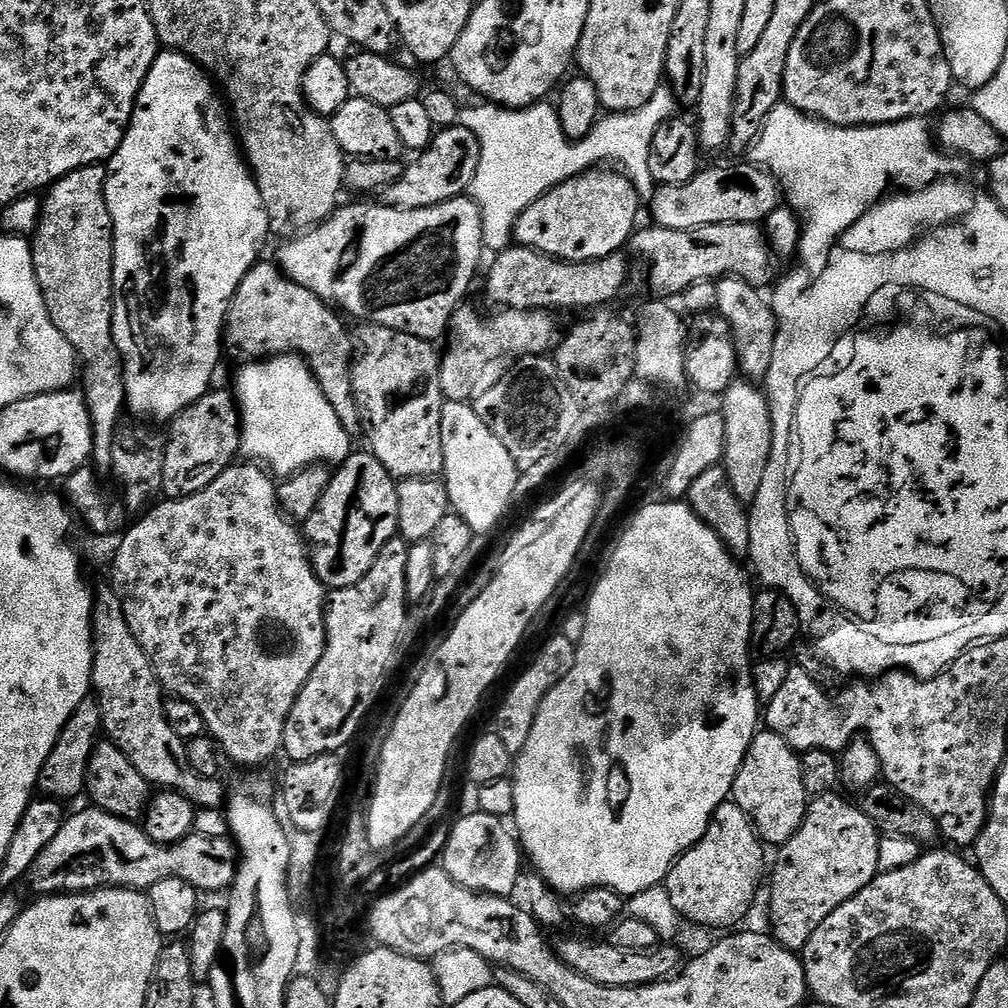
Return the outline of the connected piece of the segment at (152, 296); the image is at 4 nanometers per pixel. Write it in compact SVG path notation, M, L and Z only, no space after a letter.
M164 50L157 55L154 66L150 66L150 74L146 78L146 82L142 86L142 90L136 99L136 108L132 112L132 121L128 124L128 133L122 138L122 142L118 146L118 150L112 155L111 160L107 161L106 168L108 171L108 181L104 184L104 197L106 198L106 206L110 210L110 218L112 219L112 333L114 334L116 349L120 351L120 357L124 360L124 385L126 386L127 392L126 406L130 412L134 411L140 415L137 417L149 421L156 420L158 422L167 423L182 410L189 408L198 398L202 398L213 387L212 375L215 374L216 367L220 364L220 340L222 344L222 333L225 331L226 321L228 319L228 306L231 304L234 294L242 282L242 278L246 278L246 274L249 270L261 259L260 247L263 246L264 239L270 236L268 215L264 209L262 194L256 185L256 178L253 176L251 168L248 167L245 157L242 155L242 148L238 143L238 136L234 131L234 124L230 119L229 109L226 107L217 85L213 83L208 73L205 72L195 60L191 60L189 56L184 56L181 52Z

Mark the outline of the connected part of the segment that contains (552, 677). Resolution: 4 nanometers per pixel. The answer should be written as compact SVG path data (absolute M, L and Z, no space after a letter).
M563 634L552 636L540 648L540 653L532 660L532 665L512 684L512 689L504 696L500 709L496 712L494 730L498 738L506 745L506 750L518 754L522 746L526 746L526 738L530 738L530 730L534 730L534 718L550 690L574 670L577 641L566 638Z

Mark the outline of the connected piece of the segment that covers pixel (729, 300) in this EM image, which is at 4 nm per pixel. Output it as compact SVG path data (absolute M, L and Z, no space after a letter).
M721 276L715 281L717 286L718 302L715 311L727 321L736 335L736 351L740 353L740 372L749 381L760 382L767 377L776 341L778 339L778 321L771 303L759 292L756 284L738 276Z

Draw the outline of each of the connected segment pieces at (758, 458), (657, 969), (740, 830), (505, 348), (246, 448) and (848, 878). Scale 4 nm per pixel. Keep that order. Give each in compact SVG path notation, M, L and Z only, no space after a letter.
M737 382L722 393L722 415L726 426L722 466L728 471L738 498L745 502L751 502L762 487L762 477L766 475L766 466L770 462L774 442L772 405L767 395L756 388L759 387L752 382Z
M564 936L560 941L555 941L554 947L557 956L575 972L582 974L582 978L590 978L590 982L598 982L598 986L607 988L653 984L676 975L682 967L682 952L675 943L664 942L655 948L646 949L645 952L620 944L587 940L584 936Z
M725 802L718 806L718 810L714 810L714 814L712 815L712 821L710 822L710 826L706 830L706 834L704 837L694 845L689 852L683 852L680 856L680 859L677 860L676 865L673 866L670 871L668 871L668 879L666 881L666 887L668 889L668 893L670 894L670 898L674 902L674 910L678 910L678 914L685 921L690 923L698 923L706 928L711 928L713 930L719 930L719 928L728 928L724 930L732 930L737 926L743 925L740 924L744 920L744 915L747 914L748 911L752 908L752 903L756 900L756 891L760 888L760 879L765 879L766 876L766 864L764 868L764 851L766 851L765 845L762 843L759 836L756 834L756 827L752 825L752 820L749 816L747 816L744 811L741 810L736 804L731 802Z
M461 306L456 309L452 316L452 321L448 324L446 341L448 349L445 347L440 361L440 377L442 378L442 390L445 401L462 400L471 401L480 395L489 384L493 383L494 375L492 371L496 368L496 359L503 352L513 352L513 357L523 358L526 356L542 356L551 353L554 348L556 336L556 320L551 311L548 310L518 310L517 308L505 308L496 310L493 316L483 316L476 308Z
M272 354L245 364L248 365L236 376L234 395L240 405L240 450L249 461L267 466L277 477L287 478L310 464L328 460L343 462L350 455L354 448L353 441L342 426L334 406L330 406L312 369L301 357L295 354Z
M830 791L809 803L808 813L794 838L779 845L776 865L771 865L772 893L768 912L772 915L771 935L791 952L803 953L810 934L854 894L858 894L880 872L878 850L882 833L855 803Z

